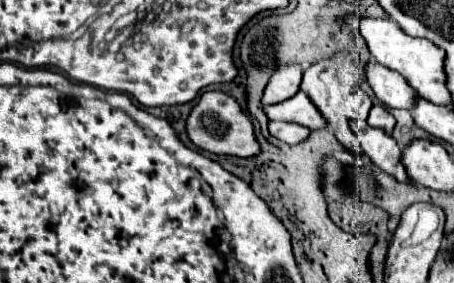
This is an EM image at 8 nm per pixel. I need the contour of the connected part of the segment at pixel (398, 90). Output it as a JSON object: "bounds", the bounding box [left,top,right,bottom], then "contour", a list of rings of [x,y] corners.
{"bounds":[366,60,416,110],"contour":[[[368,60],[366,62],[366,82],[370,84],[378,100],[384,102],[386,106],[410,110],[416,92],[412,86],[404,82],[404,78],[398,72],[378,64],[376,60]]]}

